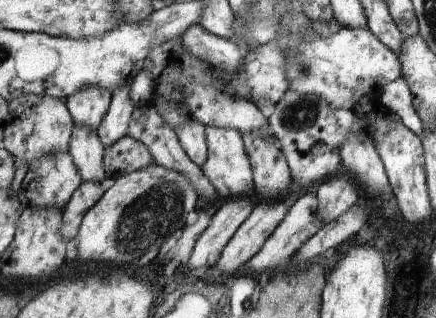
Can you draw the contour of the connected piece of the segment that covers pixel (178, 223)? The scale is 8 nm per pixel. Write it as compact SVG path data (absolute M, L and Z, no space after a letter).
M157 164L115 176L115 180L103 198L85 213L81 223L76 252L85 261L131 265L148 249L160 247L173 233L183 231L194 216L199 193L185 173Z

